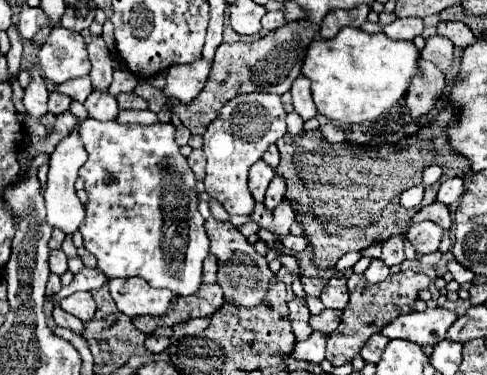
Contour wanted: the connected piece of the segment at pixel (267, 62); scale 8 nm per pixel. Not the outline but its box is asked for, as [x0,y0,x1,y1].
[136,20,320,134]

